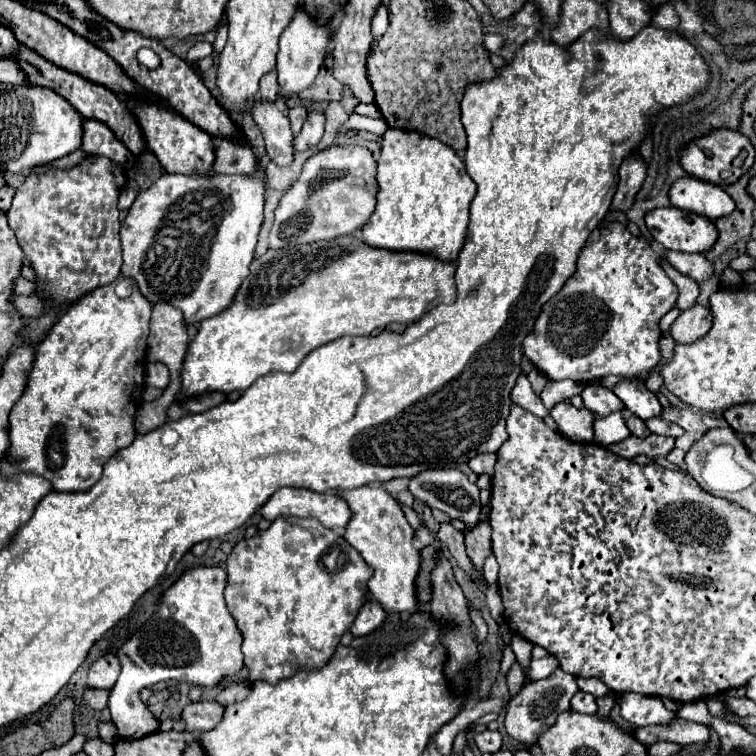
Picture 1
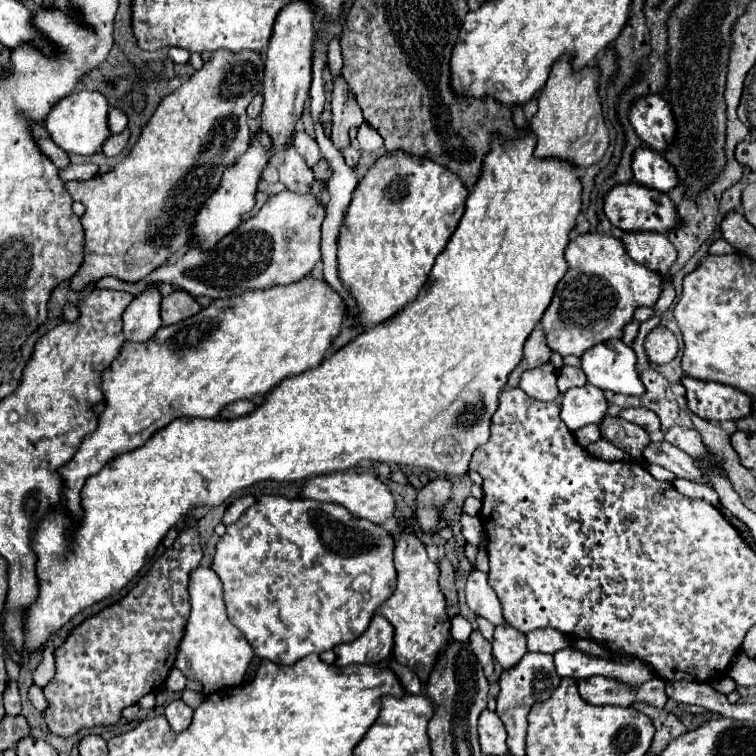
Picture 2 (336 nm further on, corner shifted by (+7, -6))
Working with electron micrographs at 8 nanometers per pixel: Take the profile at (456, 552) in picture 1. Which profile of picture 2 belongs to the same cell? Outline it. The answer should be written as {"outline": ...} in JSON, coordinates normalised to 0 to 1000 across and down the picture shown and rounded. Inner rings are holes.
{"outline":[[[627,833],[622,839],[622,857],[627,860],[627,865],[632,868],[638,884],[640,884],[640,892],[643,897],[651,894],[653,889],[653,870],[651,870],[651,852],[635,839],[635,833]]]}

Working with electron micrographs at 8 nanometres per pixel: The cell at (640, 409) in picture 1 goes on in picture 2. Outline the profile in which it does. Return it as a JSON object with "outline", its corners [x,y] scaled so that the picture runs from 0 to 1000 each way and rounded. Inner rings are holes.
{"outline":[[[823,450],[786,458],[767,476],[767,487],[783,511],[828,524],[852,521],[852,508],[841,492],[841,468]]]}

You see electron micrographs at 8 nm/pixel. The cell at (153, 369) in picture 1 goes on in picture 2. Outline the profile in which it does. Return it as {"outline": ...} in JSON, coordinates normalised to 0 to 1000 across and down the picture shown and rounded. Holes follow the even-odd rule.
{"outline":[[[196,381],[175,397],[164,413],[164,444],[169,452],[196,452],[206,442],[214,431],[212,397],[206,381]]]}

